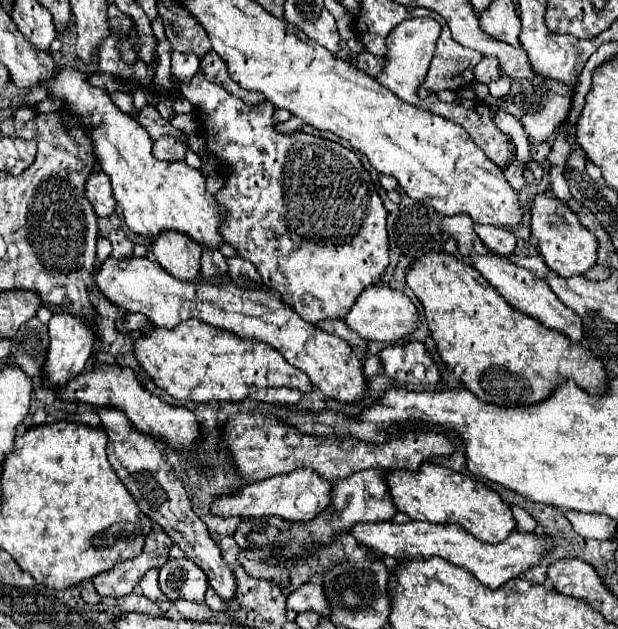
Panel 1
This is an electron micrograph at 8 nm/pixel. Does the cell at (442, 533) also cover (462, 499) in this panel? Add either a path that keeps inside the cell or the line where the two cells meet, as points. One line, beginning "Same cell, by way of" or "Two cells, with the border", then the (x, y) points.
Two cells, with the border (411, 519), (431, 522), (432, 524), (459, 524), (467, 533), (473, 534), (482, 542), (492, 544), (499, 544), (501, 542)

